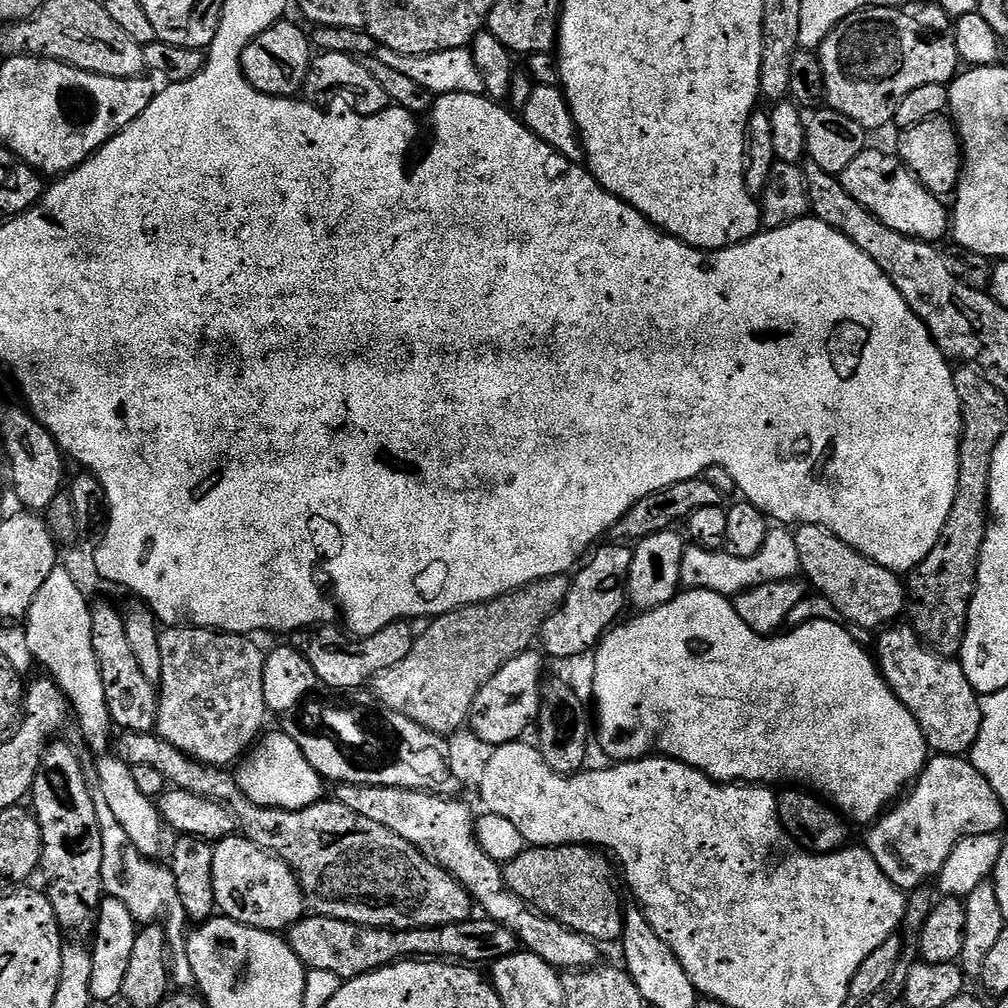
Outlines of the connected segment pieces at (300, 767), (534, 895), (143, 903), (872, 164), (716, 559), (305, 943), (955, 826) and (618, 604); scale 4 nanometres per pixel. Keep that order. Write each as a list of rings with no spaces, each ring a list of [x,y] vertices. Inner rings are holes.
[[[283,730],[270,732],[261,735],[255,747],[243,757],[244,768],[235,769],[236,784],[244,791],[244,797],[263,808],[286,810],[302,810],[325,799],[326,781],[310,762],[306,762],[306,754],[302,754],[298,742]]]
[[[563,844],[553,848],[528,846],[518,858],[503,865],[504,880],[511,892],[542,915],[607,946],[615,940],[617,943],[624,934],[624,912],[620,908],[620,892],[616,889],[618,872],[614,864],[612,869],[611,863],[613,861],[603,851],[586,844]]]
[[[85,763],[84,773],[86,774],[86,786],[89,787],[90,798],[93,799],[95,813],[98,814],[99,830],[102,834],[102,878],[105,895],[109,899],[118,900],[122,902],[128,910],[130,910],[131,916],[136,919],[137,923],[149,924],[159,921],[160,917],[166,915],[172,908],[177,905],[176,898],[176,883],[174,882],[174,876],[172,870],[167,865],[160,865],[159,861],[143,857],[140,853],[129,852],[130,854],[124,854],[122,850],[128,850],[131,847],[129,838],[126,835],[126,830],[122,829],[119,825],[118,818],[115,817],[115,813],[111,810],[107,799],[104,797],[102,780],[98,775],[98,770],[95,763]]]
[[[872,150],[858,154],[858,158],[854,158],[850,166],[846,166],[842,177],[844,189],[850,194],[850,198],[854,198],[863,208],[870,210],[870,214],[874,214],[890,230],[903,236],[912,236],[915,240],[940,242],[940,239],[943,236],[947,237],[950,232],[950,212],[945,201],[917,182],[916,176],[900,161],[899,155],[891,155],[887,156],[884,152],[872,152]]]
[[[772,526],[768,529],[766,546],[754,554],[754,558],[734,558],[723,550],[711,552],[695,546],[685,547],[682,560],[681,585],[685,589],[710,590],[714,594],[734,598],[739,592],[748,592],[770,582],[795,580],[801,575],[798,562],[798,546],[795,535],[787,527]]]
[[[305,915],[297,924],[287,929],[286,939],[298,954],[298,958],[308,970],[330,970],[330,974],[338,974],[343,982],[353,980],[362,974],[370,974],[379,968],[397,964],[399,960],[415,960],[417,958],[447,958],[452,962],[463,962],[469,966],[491,966],[496,961],[513,956],[521,947],[520,940],[506,926],[487,918],[464,920],[461,924],[447,924],[445,928],[411,928],[410,930],[394,930],[393,928],[371,928],[354,922],[342,922],[338,918]]]
[[[936,754],[929,759],[920,775],[900,799],[867,829],[869,832],[866,847],[874,862],[878,862],[882,874],[886,874],[886,878],[890,878],[890,882],[894,882],[894,886],[898,886],[901,892],[911,894],[916,889],[925,887],[931,876],[932,879],[939,877],[946,858],[950,858],[954,846],[963,837],[991,836],[999,833],[999,828],[1004,824],[1004,815],[1006,809],[998,794],[971,759]]]
[[[624,542],[604,543],[587,557],[583,567],[571,577],[563,606],[540,628],[539,647],[556,660],[568,660],[583,652],[591,653],[605,633],[621,619],[620,611],[628,604],[632,548]]]

